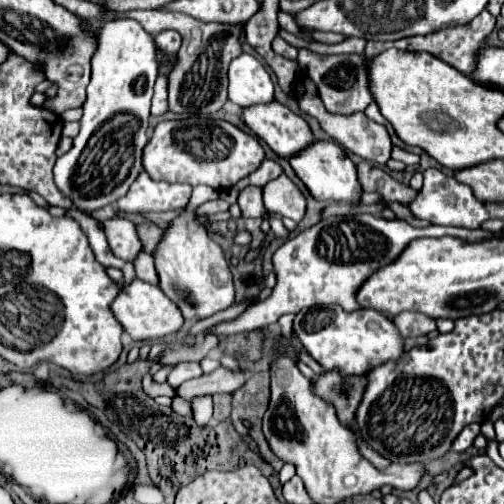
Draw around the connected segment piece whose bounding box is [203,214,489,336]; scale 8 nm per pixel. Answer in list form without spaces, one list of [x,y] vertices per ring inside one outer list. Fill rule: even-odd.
[[[373,214],[359,216],[329,216],[319,224],[311,226],[305,232],[299,232],[295,238],[289,238],[273,256],[273,266],[277,272],[277,286],[273,294],[259,302],[257,306],[245,308],[235,320],[219,322],[207,328],[203,334],[229,336],[237,332],[251,332],[259,326],[275,324],[279,316],[293,312],[297,314],[303,308],[311,308],[315,304],[337,304],[343,310],[359,310],[359,302],[355,298],[359,286],[379,268],[395,262],[399,254],[409,246],[409,242],[417,238],[441,238],[441,236],[459,236],[465,240],[481,240],[489,238],[485,230],[467,230],[467,228],[451,228],[451,226],[425,226],[415,228],[405,220],[385,220]]]

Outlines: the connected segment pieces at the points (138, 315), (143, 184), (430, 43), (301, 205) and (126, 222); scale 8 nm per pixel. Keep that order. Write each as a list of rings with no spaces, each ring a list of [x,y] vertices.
[[[133,278],[131,284],[121,284],[119,294],[111,304],[111,312],[133,340],[163,338],[171,332],[177,332],[183,326],[181,310],[159,290],[159,286],[147,284],[139,278]]]
[[[141,172],[139,178],[131,184],[131,190],[118,200],[118,208],[125,213],[182,212],[189,198],[189,184],[155,182],[147,172]]]
[[[483,10],[483,14],[479,14],[477,18],[473,18],[471,22],[467,22],[467,26],[451,26],[451,30],[439,30],[435,34],[427,34],[427,36],[411,36],[411,38],[401,38],[395,42],[367,42],[365,48],[365,56],[371,58],[387,48],[399,48],[399,50],[411,50],[411,52],[429,52],[433,56],[437,56],[439,60],[447,62],[449,66],[453,66],[455,70],[463,72],[463,74],[471,74],[475,68],[475,54],[479,50],[479,46],[483,44],[483,40],[487,38],[487,34],[491,34],[491,30],[495,28],[495,18]]]
[[[285,174],[263,186],[263,202],[267,212],[281,214],[295,222],[301,222],[305,216],[305,196]]]
[[[115,214],[113,218],[99,220],[99,226],[103,228],[113,254],[133,262],[135,256],[141,252],[141,242],[137,238],[135,224],[123,214]]]

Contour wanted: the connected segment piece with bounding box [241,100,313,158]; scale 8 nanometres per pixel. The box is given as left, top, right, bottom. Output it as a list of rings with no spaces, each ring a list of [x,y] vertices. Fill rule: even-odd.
[[[277,100],[241,110],[241,120],[279,156],[289,158],[313,142],[307,122]]]

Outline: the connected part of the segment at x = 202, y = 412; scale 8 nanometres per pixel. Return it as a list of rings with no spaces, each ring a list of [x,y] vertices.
[[[211,396],[193,398],[193,418],[197,424],[207,424],[213,414],[213,402]]]

